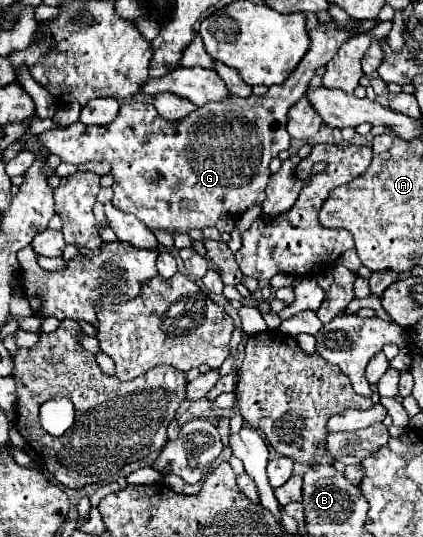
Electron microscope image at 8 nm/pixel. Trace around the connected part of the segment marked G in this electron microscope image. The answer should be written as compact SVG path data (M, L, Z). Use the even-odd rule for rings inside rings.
M334 23L318 25L316 29L312 29L310 49L304 55L304 61L300 61L300 65L296 67L296 73L292 73L292 77L288 77L284 85L272 85L268 93L262 97L250 95L248 99L240 99L236 95L230 95L224 101L198 107L180 121L166 121L156 113L154 105L134 101L122 105L118 117L108 125L72 123L62 129L44 131L36 139L48 153L58 155L64 163L72 165L88 161L110 163L114 177L112 205L116 205L116 209L124 213L136 215L152 231L166 231L170 235L190 233L194 229L202 231L206 227L214 227L222 217L238 219L242 213L246 213L248 207L260 205L264 201L266 197L264 191L270 181L268 165L274 157L278 157L280 151L290 147L290 135L286 131L288 109L304 95L310 79L314 77L316 67L326 65L348 37L350 35L338 29Z

